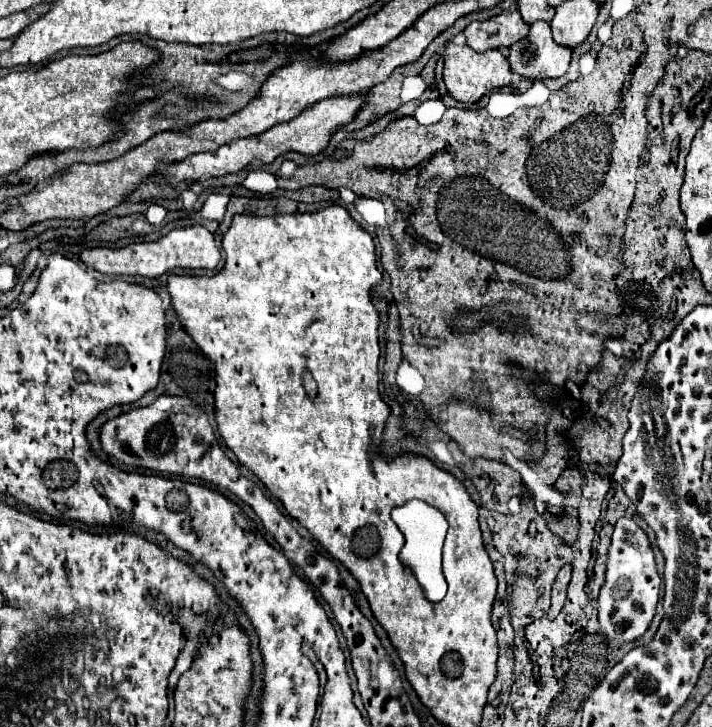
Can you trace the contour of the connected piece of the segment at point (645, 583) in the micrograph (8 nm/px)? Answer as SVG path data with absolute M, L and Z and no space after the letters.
M619 519L615 523L609 561L607 561L607 581L599 593L599 623L609 639L635 641L647 631L659 601L661 577L655 567L653 549L647 533L633 519Z

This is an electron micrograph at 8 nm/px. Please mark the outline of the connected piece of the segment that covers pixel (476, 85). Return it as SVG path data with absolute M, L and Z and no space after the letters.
M449 43L443 79L445 79L445 85L447 85L449 95L453 99L457 99L461 103L477 103L483 95L491 93L493 89L501 89L501 87L511 85L511 67L509 67L509 61L497 49L477 53L469 45Z

